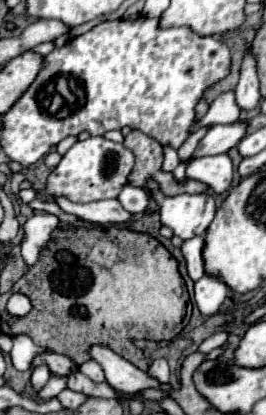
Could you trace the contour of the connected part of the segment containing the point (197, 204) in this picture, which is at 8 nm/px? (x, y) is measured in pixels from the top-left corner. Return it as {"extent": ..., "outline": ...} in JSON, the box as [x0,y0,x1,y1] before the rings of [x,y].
{"extent":[146,177,216,241],"outline":[[[152,177],[146,179],[146,191],[150,199],[156,201],[156,205],[160,207],[162,225],[172,229],[172,233],[182,241],[196,235],[204,235],[214,219],[216,201],[210,193],[180,193],[170,197],[160,191],[160,185]]]}

